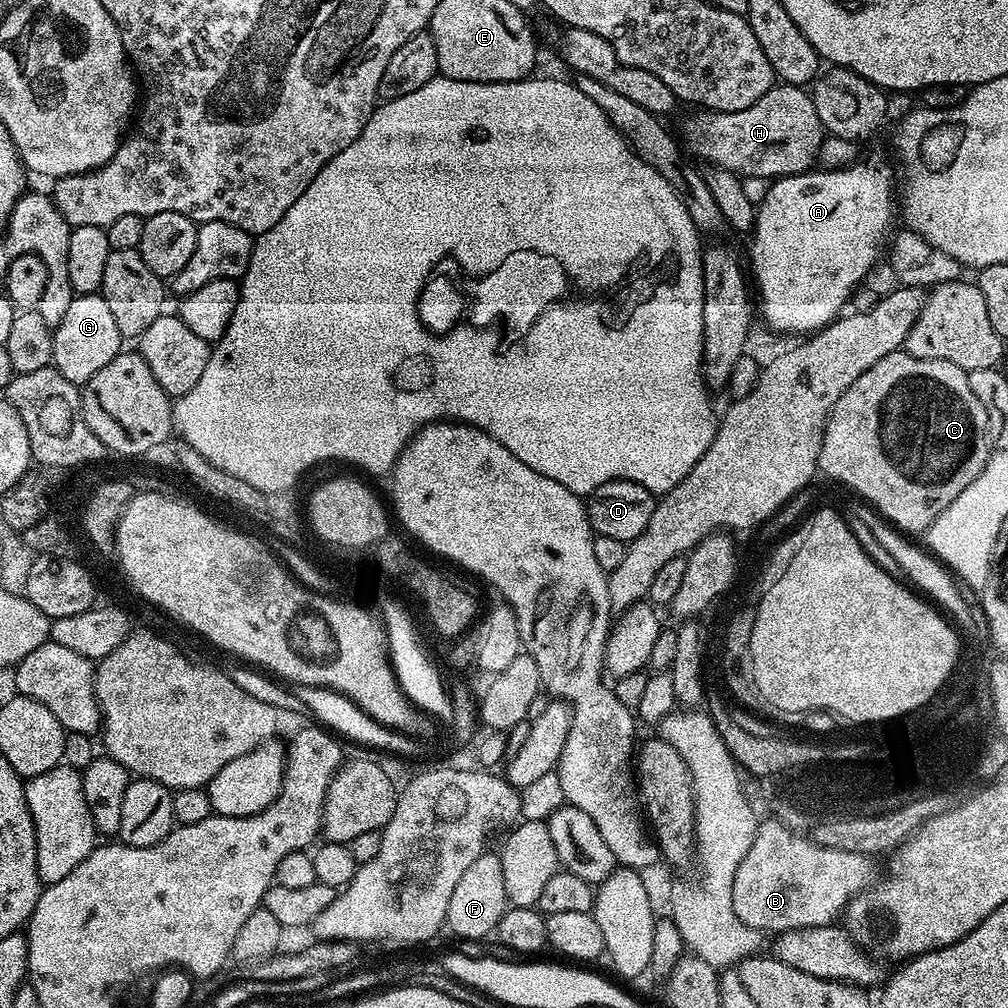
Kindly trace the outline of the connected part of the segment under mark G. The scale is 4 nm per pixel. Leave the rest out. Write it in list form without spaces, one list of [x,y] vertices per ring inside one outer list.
[[[103,294],[73,295],[66,314],[55,321],[52,341],[52,364],[62,374],[62,378],[77,386],[87,384],[94,374],[98,374],[98,370],[102,370],[102,366],[114,362],[114,358],[122,351],[122,337],[118,325],[114,323],[110,302],[106,302]]]

